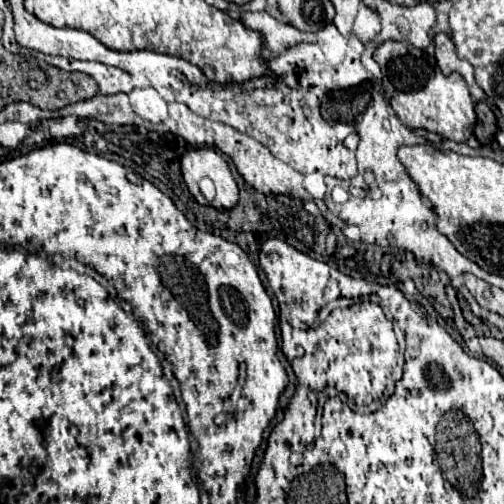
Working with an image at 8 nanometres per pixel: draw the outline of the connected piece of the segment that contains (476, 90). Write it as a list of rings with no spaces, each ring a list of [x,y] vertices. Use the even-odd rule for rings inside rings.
[[[438,33],[434,37],[434,45],[436,45],[436,53],[434,55],[436,55],[436,61],[438,61],[440,69],[442,69],[442,73],[444,75],[450,75],[454,71],[460,73],[466,79],[468,87],[470,87],[472,99],[474,101],[484,101],[486,95],[484,95],[484,91],[474,81],[474,69],[472,69],[472,65],[468,61],[464,61],[464,59],[458,59],[456,47],[452,45],[452,39],[448,35],[444,35],[444,33]]]

